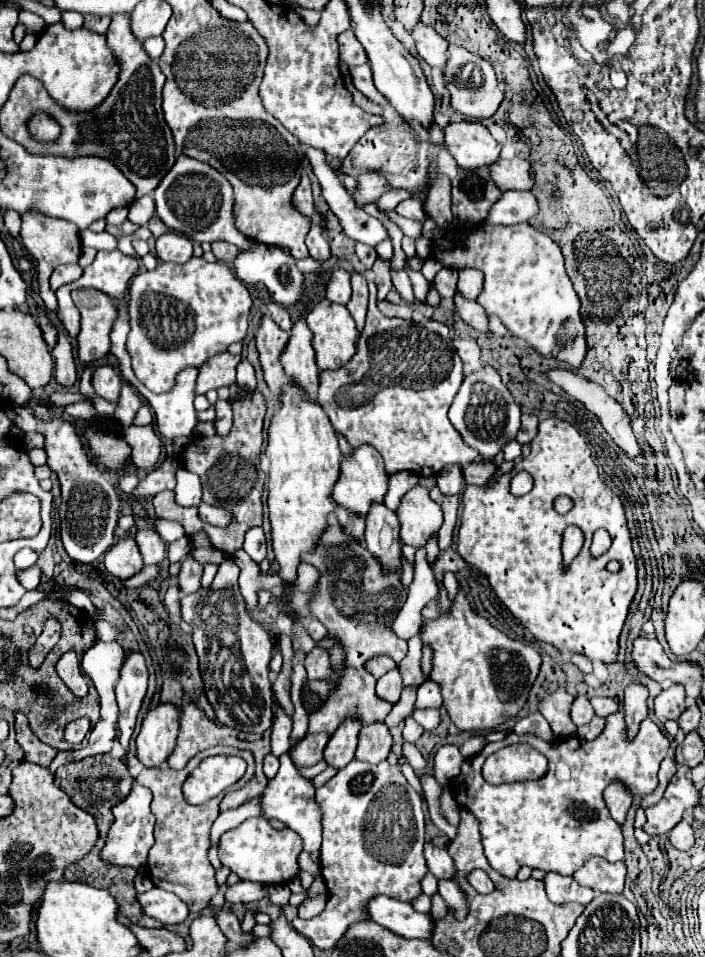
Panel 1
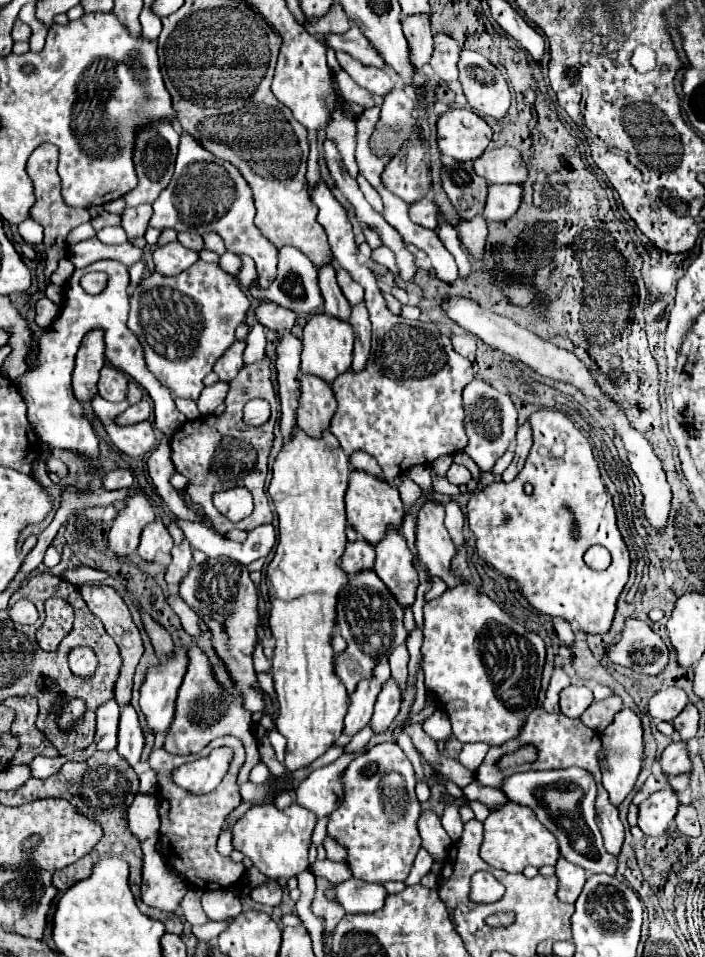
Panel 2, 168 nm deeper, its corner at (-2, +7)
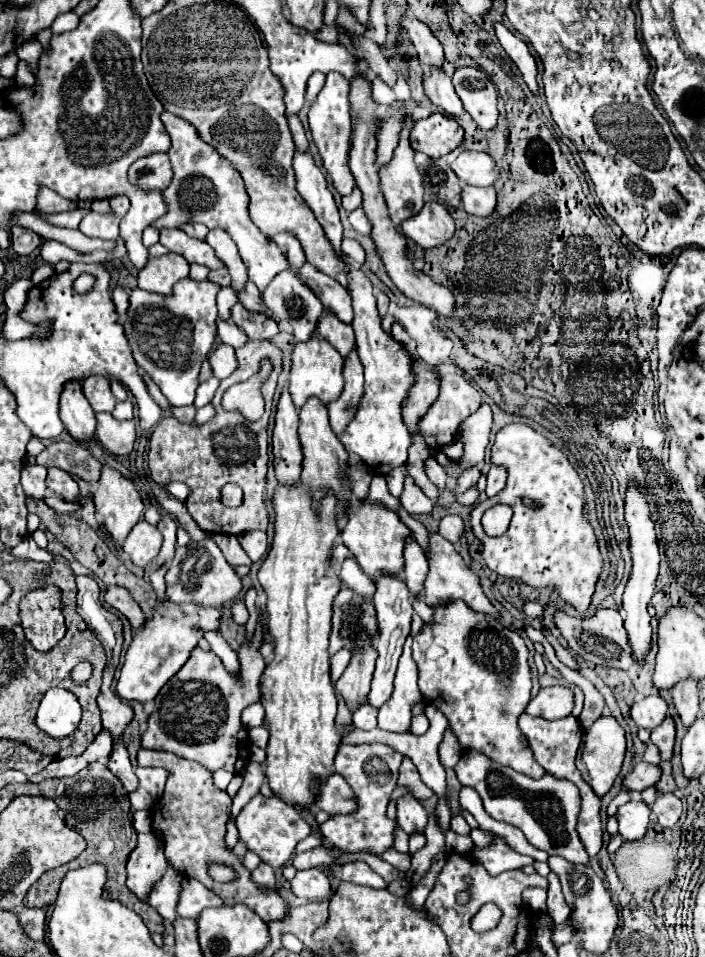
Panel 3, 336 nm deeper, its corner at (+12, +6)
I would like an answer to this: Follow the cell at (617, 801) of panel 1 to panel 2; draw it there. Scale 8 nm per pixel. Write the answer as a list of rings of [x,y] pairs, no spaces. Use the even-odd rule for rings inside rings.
[[[622,708],[614,722],[600,734],[602,740],[602,760],[600,760],[600,770],[602,770],[602,786],[610,794],[610,802],[618,806],[634,788],[634,782],[640,774],[642,758],[644,758],[644,744],[642,744],[642,722],[636,716],[634,710]]]

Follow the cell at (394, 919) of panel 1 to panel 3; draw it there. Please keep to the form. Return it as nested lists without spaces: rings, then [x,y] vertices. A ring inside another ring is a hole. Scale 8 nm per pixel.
[[[306,869],[298,871],[292,879],[292,893],[306,901],[324,901],[332,897],[332,885],[328,877],[318,869]]]

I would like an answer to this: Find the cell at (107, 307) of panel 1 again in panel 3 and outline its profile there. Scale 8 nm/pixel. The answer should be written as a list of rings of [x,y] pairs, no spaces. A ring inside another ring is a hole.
[[[72,381],[64,385],[60,395],[60,419],[74,439],[86,443],[94,437],[96,419],[86,395],[82,393],[82,383]]]

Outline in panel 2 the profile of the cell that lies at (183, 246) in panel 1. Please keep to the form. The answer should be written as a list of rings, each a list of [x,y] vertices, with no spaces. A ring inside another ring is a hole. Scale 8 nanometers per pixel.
[[[172,242],[154,250],[154,270],[164,276],[178,276],[194,262],[198,262],[198,252],[186,250],[180,242]]]

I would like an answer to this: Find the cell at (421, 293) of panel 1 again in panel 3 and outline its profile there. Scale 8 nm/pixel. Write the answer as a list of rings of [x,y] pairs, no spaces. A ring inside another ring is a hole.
[[[328,73],[326,75],[326,85],[322,87],[322,91],[318,93],[316,103],[312,105],[310,113],[308,113],[308,121],[310,121],[310,131],[312,131],[312,139],[320,151],[324,169],[328,171],[334,189],[340,195],[350,195],[352,193],[352,185],[354,179],[350,175],[350,169],[346,167],[348,161],[348,135],[350,135],[350,115],[348,115],[348,81],[338,75],[338,73]]]

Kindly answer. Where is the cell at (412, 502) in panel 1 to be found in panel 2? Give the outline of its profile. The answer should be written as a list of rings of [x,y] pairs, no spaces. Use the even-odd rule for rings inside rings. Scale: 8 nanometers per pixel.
[[[426,500],[426,504],[420,508],[416,526],[416,548],[420,562],[428,568],[432,576],[442,578],[448,590],[466,582],[466,578],[456,576],[452,570],[452,558],[456,554],[456,548],[444,526],[442,504]]]

